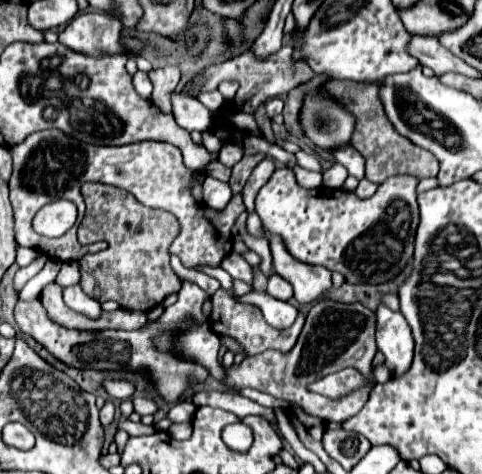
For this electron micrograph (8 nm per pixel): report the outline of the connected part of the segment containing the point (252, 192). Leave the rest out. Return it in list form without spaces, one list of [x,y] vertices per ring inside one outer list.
[[[264,158],[264,160],[254,168],[254,172],[250,174],[250,178],[248,178],[248,182],[246,182],[244,190],[242,190],[242,198],[244,198],[244,206],[246,206],[248,214],[254,210],[254,198],[256,198],[258,190],[270,180],[270,176],[274,174],[274,170],[276,170],[274,160],[272,160],[272,158]]]

